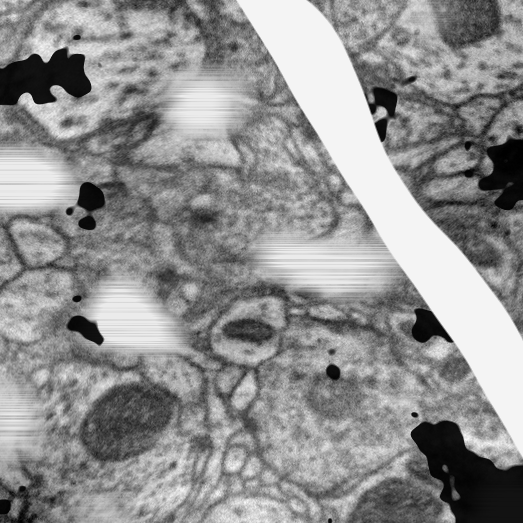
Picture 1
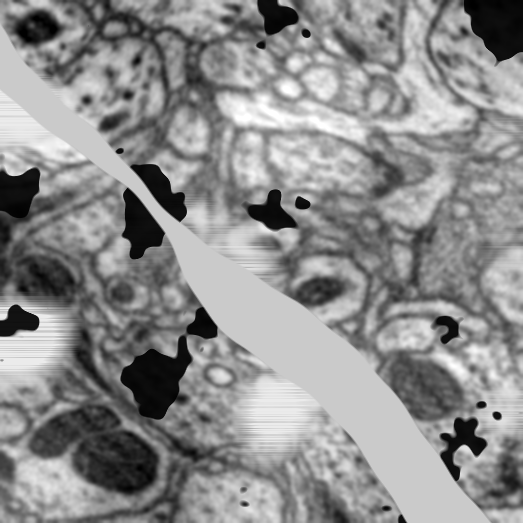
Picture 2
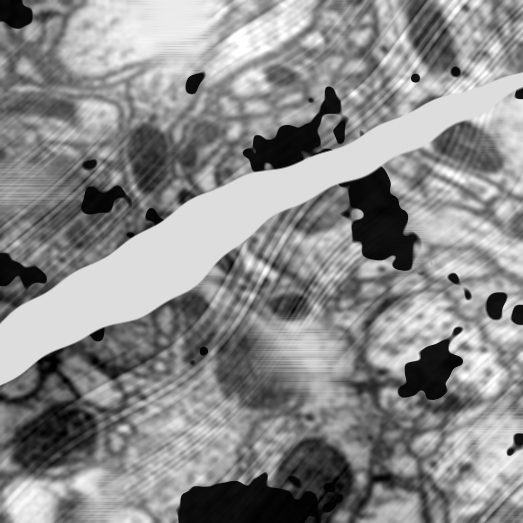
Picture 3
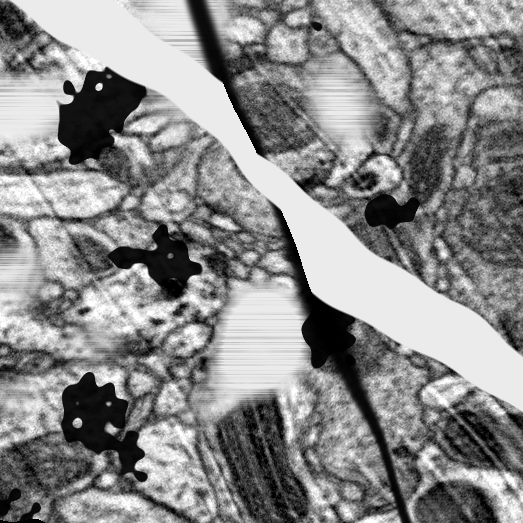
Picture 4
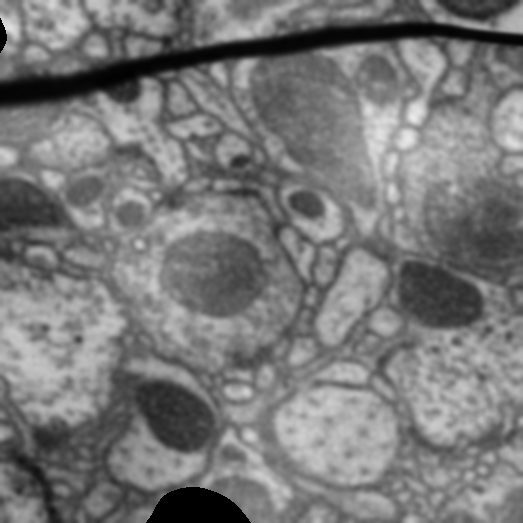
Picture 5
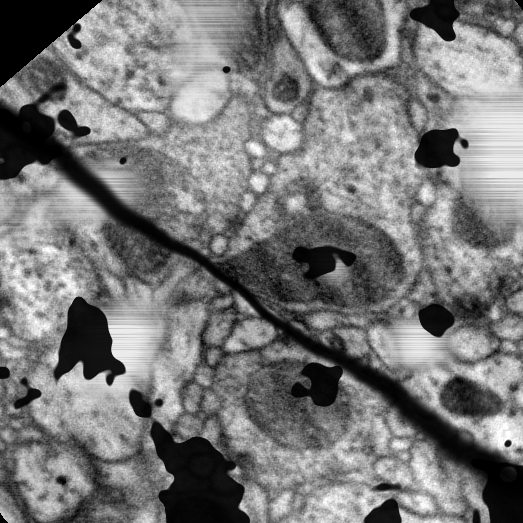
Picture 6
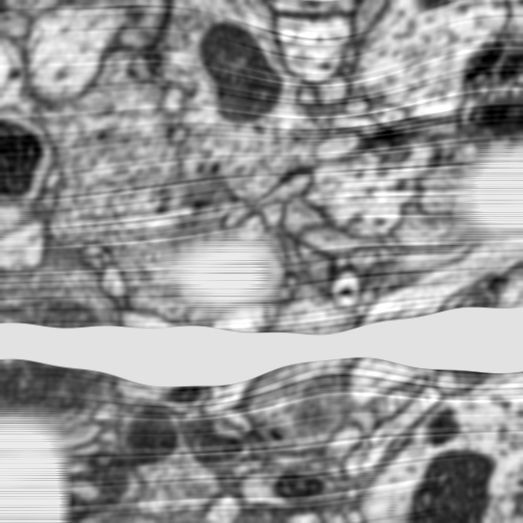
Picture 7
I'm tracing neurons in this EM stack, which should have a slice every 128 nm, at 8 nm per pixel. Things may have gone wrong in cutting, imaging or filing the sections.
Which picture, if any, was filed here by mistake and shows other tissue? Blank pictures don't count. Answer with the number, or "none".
none

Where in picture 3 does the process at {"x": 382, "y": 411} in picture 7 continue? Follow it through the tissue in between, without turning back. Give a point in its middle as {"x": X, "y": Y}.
{"x": 441, "y": 191}

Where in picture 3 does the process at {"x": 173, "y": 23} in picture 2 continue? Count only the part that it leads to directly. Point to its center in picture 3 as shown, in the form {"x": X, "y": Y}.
{"x": 392, "y": 522}

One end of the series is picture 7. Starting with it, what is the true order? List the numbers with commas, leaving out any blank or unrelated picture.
7, 3, 4, 6, 5, 1, 2

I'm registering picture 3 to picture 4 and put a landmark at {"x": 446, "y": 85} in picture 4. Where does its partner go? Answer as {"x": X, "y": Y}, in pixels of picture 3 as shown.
{"x": 150, "y": 102}

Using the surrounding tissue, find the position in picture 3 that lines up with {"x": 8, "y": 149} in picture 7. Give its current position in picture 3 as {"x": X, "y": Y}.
{"x": 67, "y": 449}

